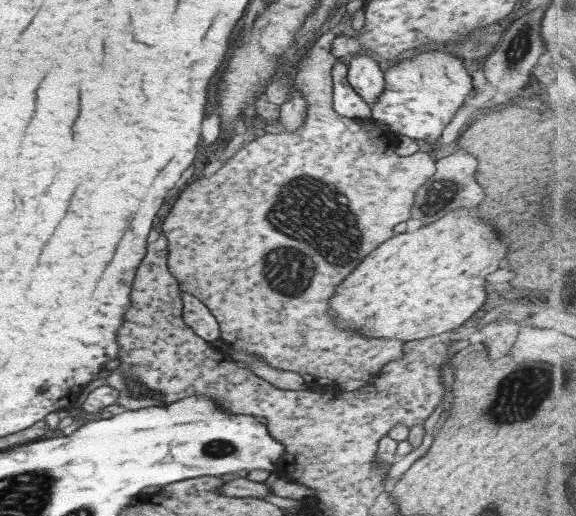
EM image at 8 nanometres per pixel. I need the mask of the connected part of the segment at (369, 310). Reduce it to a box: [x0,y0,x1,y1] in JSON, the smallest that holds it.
[328,208,505,343]

